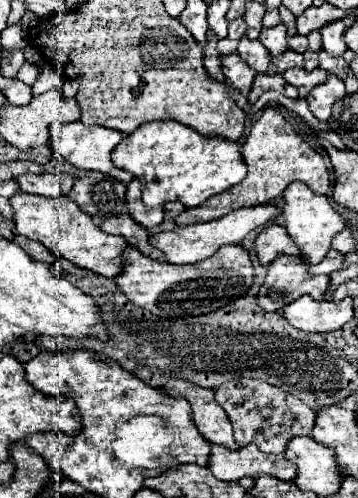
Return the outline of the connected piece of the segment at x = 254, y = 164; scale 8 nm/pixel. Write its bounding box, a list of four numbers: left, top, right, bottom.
[176,108,330,226]

